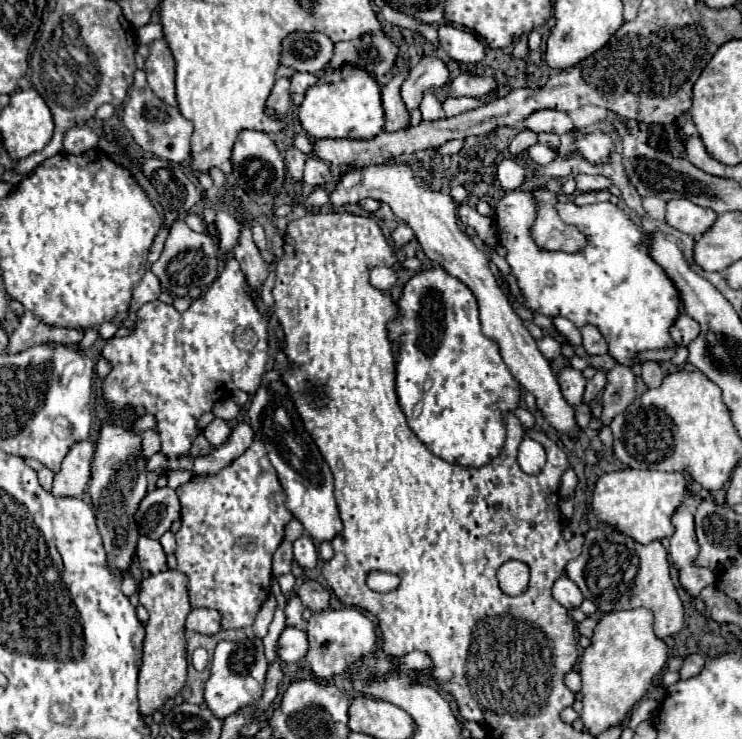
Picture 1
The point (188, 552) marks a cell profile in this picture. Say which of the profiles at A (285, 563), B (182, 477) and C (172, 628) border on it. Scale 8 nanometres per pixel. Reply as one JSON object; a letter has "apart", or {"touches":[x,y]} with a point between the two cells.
{"A":{"touches":[272,557]},"B":{"touches":[183,484]},"C":{"touches":[186,586]}}

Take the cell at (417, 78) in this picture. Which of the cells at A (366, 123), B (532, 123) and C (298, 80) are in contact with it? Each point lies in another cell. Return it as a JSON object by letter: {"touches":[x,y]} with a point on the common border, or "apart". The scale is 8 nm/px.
{"A":"apart","B":"apart","C":"apart"}

